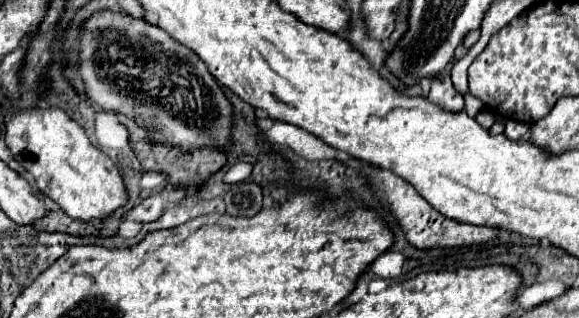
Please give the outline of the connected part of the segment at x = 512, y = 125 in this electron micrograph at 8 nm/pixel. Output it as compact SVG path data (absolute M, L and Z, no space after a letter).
M506 121L506 137L518 141L518 139L524 139L528 135L528 129L530 125L524 125L524 123L518 123L518 121Z

